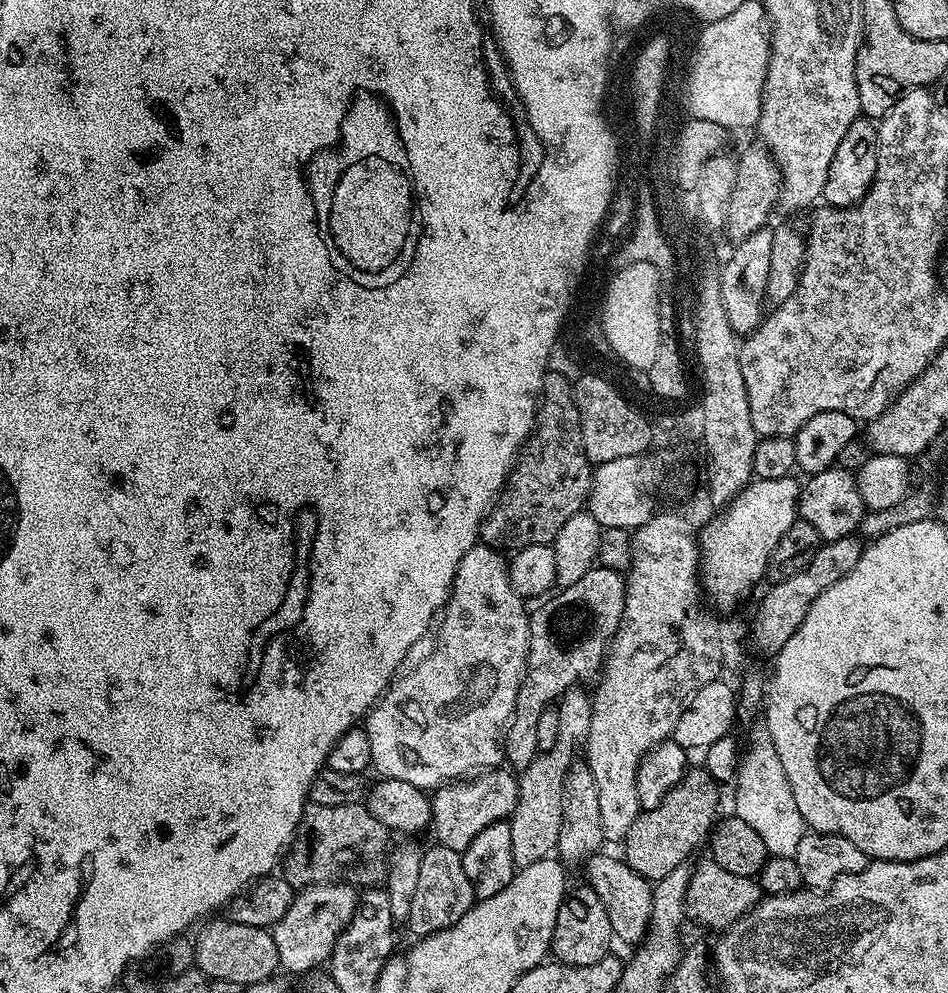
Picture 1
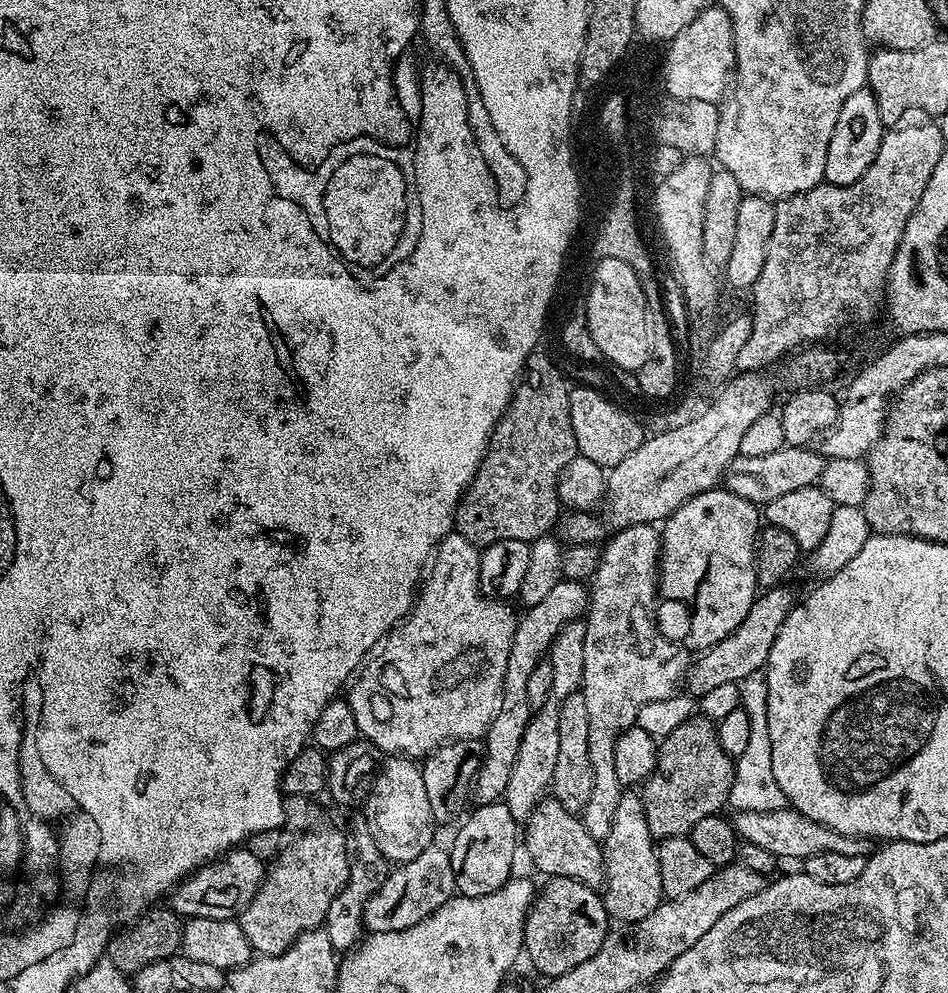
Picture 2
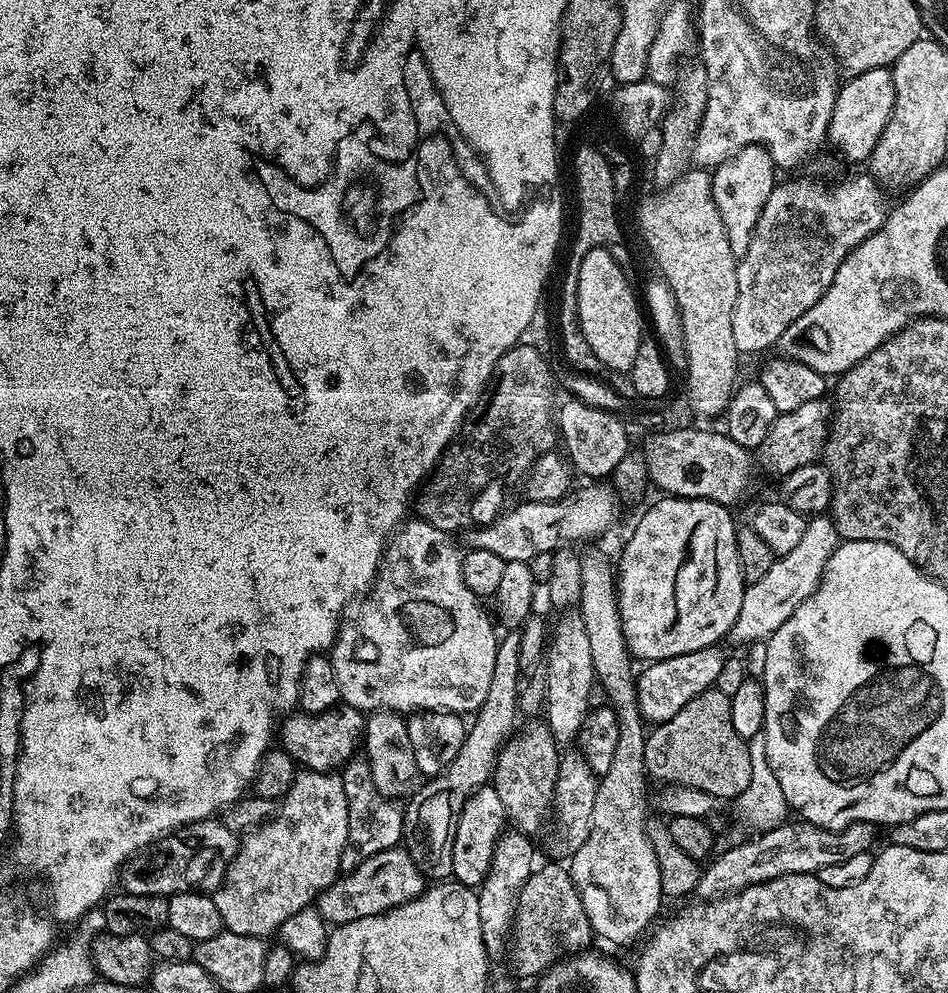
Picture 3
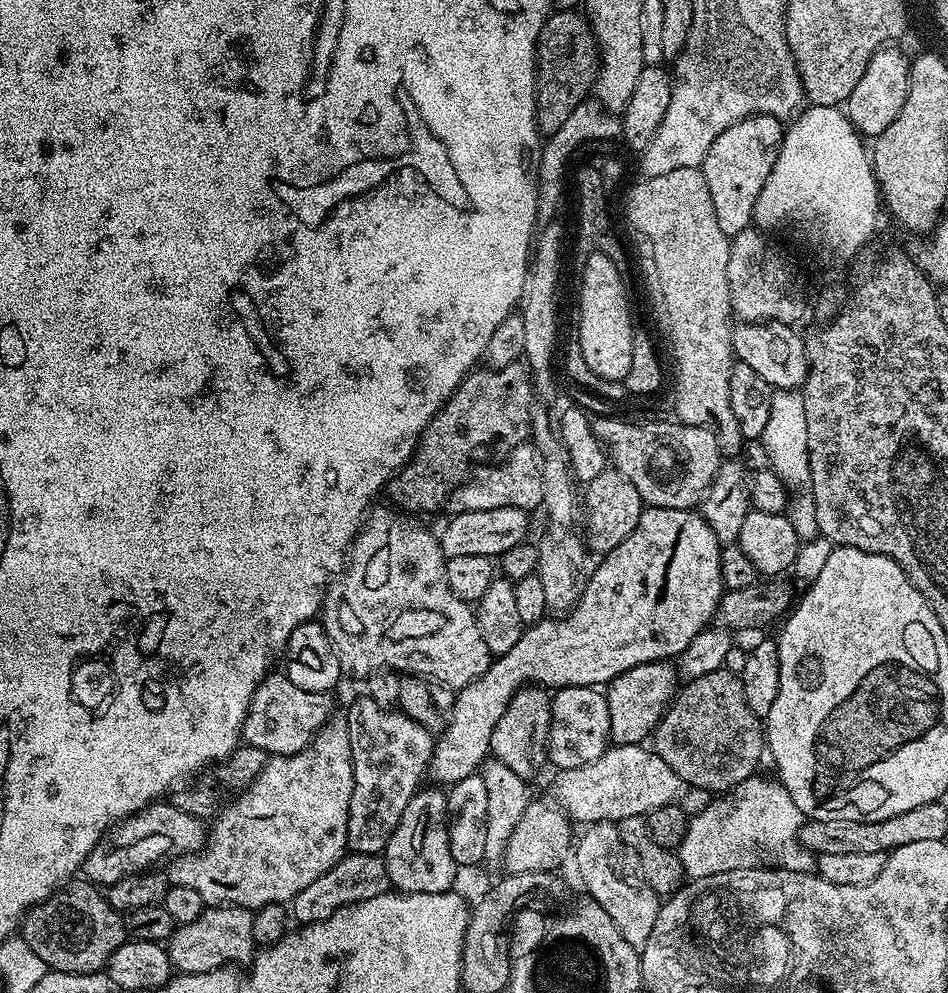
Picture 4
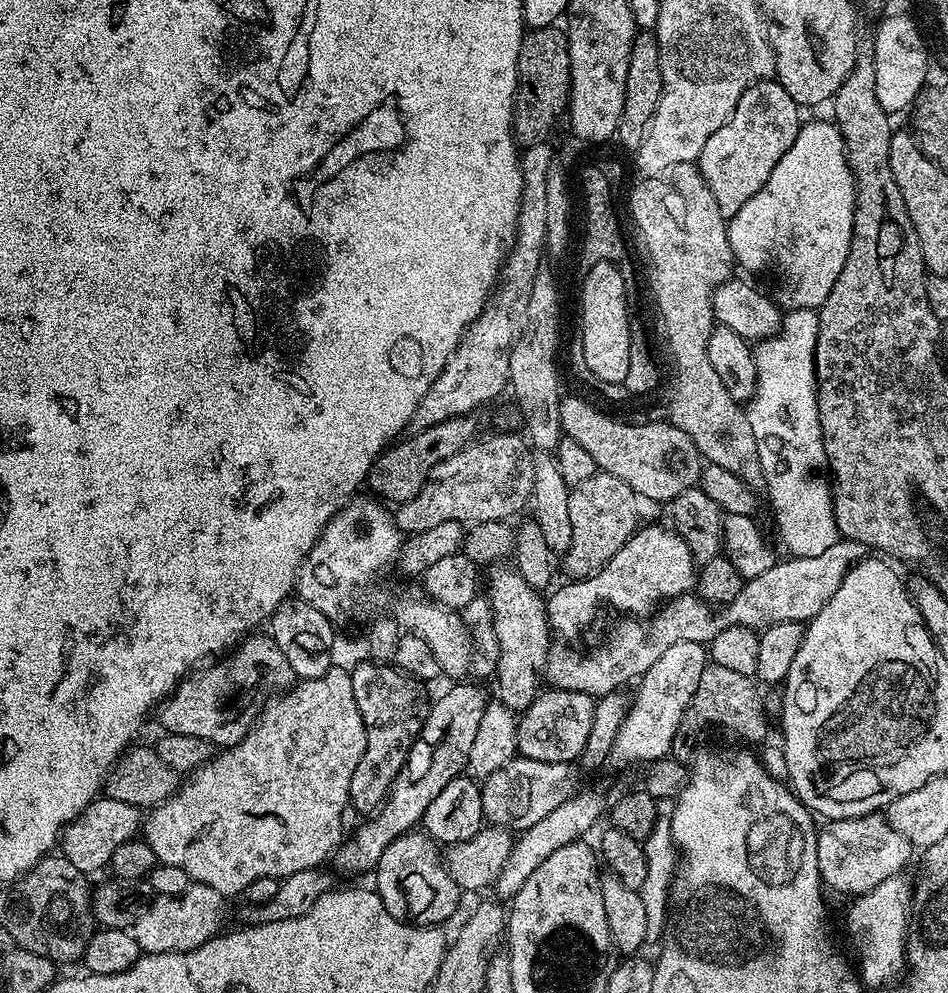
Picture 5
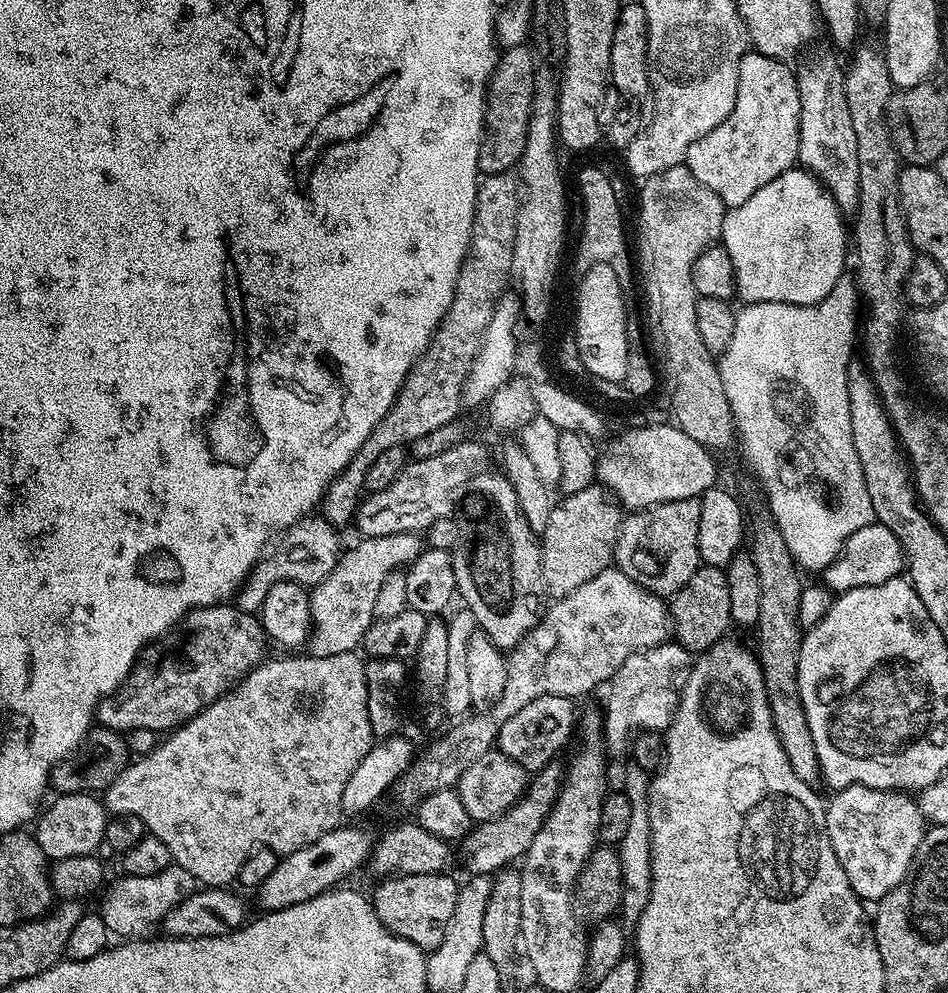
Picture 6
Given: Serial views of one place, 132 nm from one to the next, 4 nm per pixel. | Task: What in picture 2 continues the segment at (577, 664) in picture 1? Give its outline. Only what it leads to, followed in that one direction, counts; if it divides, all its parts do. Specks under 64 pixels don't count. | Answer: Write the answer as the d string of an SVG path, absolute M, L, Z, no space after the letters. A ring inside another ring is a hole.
M560 579L534 607L527 609L517 619L514 642L510 646L510 662L506 662L506 678L502 686L502 706L482 737L484 759L476 771L474 781L474 800L477 805L494 804L503 797L506 782L510 782L510 770L514 770L514 758L518 758L518 746L522 746L522 734L534 715L534 710L526 698L526 685L534 666L547 657L554 638L572 620L583 617L588 611L589 589L581 581Z

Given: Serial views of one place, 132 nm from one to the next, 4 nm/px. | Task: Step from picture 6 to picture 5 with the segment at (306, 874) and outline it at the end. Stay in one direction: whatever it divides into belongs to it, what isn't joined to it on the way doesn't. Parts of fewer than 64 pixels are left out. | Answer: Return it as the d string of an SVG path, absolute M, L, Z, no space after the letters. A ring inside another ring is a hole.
M456 682L449 692L431 701L428 717L420 731L420 739L410 746L406 762L398 776L394 778L392 788L383 804L367 818L361 819L350 835L334 853L335 871L368 872L376 867L378 858L386 851L386 846L402 834L413 831L423 821L426 806L450 786L455 776L461 775L468 767L470 745L474 743L474 734L478 734L478 722L482 720L482 710L488 705L489 697L476 684Z

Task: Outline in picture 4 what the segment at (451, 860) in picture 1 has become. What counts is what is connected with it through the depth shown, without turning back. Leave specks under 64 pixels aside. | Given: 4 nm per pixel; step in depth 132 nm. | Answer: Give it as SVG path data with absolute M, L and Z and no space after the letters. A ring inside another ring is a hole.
M352 852L345 854L330 870L326 870L322 878L314 878L314 882L310 882L306 890L299 892L290 901L290 916L300 926L317 924L330 918L330 914L351 904L366 902L366 898L374 898L378 894L389 891L389 888L383 855L371 852Z

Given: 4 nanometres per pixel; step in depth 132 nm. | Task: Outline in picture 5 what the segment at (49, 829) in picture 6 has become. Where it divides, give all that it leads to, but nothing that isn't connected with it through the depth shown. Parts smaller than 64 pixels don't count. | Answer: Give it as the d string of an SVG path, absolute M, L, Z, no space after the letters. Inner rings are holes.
M104 796L93 800L86 806L86 810L82 810L82 814L78 814L64 826L58 848L68 861L78 866L78 870L93 874L99 868L107 869L114 858L114 850L118 850L122 842L133 839L141 828L142 812L139 807Z

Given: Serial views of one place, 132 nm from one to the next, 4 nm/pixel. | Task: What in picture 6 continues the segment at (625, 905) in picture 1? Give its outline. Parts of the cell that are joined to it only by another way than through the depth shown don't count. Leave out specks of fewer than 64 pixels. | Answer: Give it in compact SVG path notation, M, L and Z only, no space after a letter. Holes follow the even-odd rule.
M503 471L476 473L464 499L460 502L458 519L460 521L460 543L452 549L452 565L459 599L474 614L481 631L502 650L515 648L520 639L535 626L546 608L546 591L543 580L543 562L541 545L536 536L528 536L531 532L522 510L518 506L518 498L514 494L514 486Z

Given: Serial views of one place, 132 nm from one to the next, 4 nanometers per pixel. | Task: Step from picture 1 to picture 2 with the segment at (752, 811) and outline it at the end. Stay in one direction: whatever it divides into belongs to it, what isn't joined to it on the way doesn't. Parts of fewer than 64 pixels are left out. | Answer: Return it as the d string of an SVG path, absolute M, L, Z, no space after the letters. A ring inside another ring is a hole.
M763 671L746 674L739 682L740 707L746 710L746 718L750 718L750 742L746 750L735 757L736 777L728 795L728 804L736 810L758 810L773 812L785 807L782 786L774 782L774 770L770 758L770 726L768 725L768 677Z

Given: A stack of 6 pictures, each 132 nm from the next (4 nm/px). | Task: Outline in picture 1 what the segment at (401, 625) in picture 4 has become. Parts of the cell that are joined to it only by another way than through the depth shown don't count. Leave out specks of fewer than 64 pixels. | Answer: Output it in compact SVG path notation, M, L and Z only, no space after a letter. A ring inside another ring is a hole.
M477 542L466 558L458 562L452 592L435 629L436 649L417 668L397 675L368 711L362 727L370 738L372 768L380 771L381 777L435 790L477 770L491 770L505 759L504 734L516 715L518 690L528 668L530 612L524 609L522 597L512 589L508 560L500 556L503 555L497 549Z

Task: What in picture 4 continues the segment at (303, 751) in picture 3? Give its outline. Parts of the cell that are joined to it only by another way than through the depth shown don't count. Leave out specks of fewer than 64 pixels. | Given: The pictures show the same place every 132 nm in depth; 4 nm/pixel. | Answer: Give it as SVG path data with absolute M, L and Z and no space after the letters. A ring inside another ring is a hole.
M269 671L250 698L244 719L243 743L258 746L269 757L289 756L301 752L320 733L320 728L333 715L332 696L327 692L298 690L283 671Z

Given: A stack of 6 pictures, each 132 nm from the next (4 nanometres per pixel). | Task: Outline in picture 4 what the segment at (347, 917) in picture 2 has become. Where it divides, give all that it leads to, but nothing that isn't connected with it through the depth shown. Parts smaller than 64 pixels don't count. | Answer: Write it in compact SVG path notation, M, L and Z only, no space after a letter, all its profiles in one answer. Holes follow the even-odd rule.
M361 694L361 696L349 706L348 712L346 711L346 719L348 721L348 733L350 734L352 765L354 766L354 790L350 794L350 814L348 815L348 848L351 849L352 852L380 854L383 853L386 842L390 842L390 834L394 834L394 830L402 818L402 810L406 810L410 798L416 795L418 789L421 787L422 781L420 781L420 779L426 776L426 773L429 771L432 763L434 736L427 728L422 727L418 722L414 722L414 718L410 718L405 712L401 712L395 707L383 708L367 694Z

